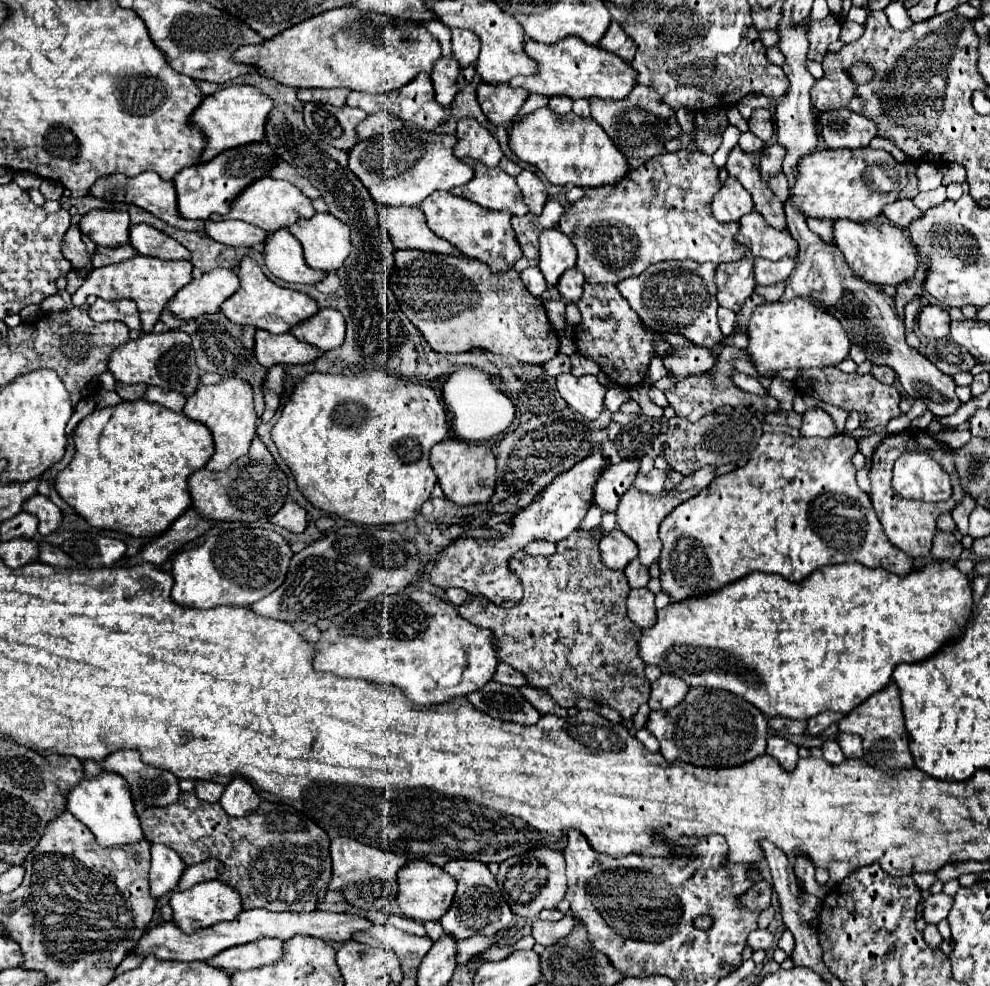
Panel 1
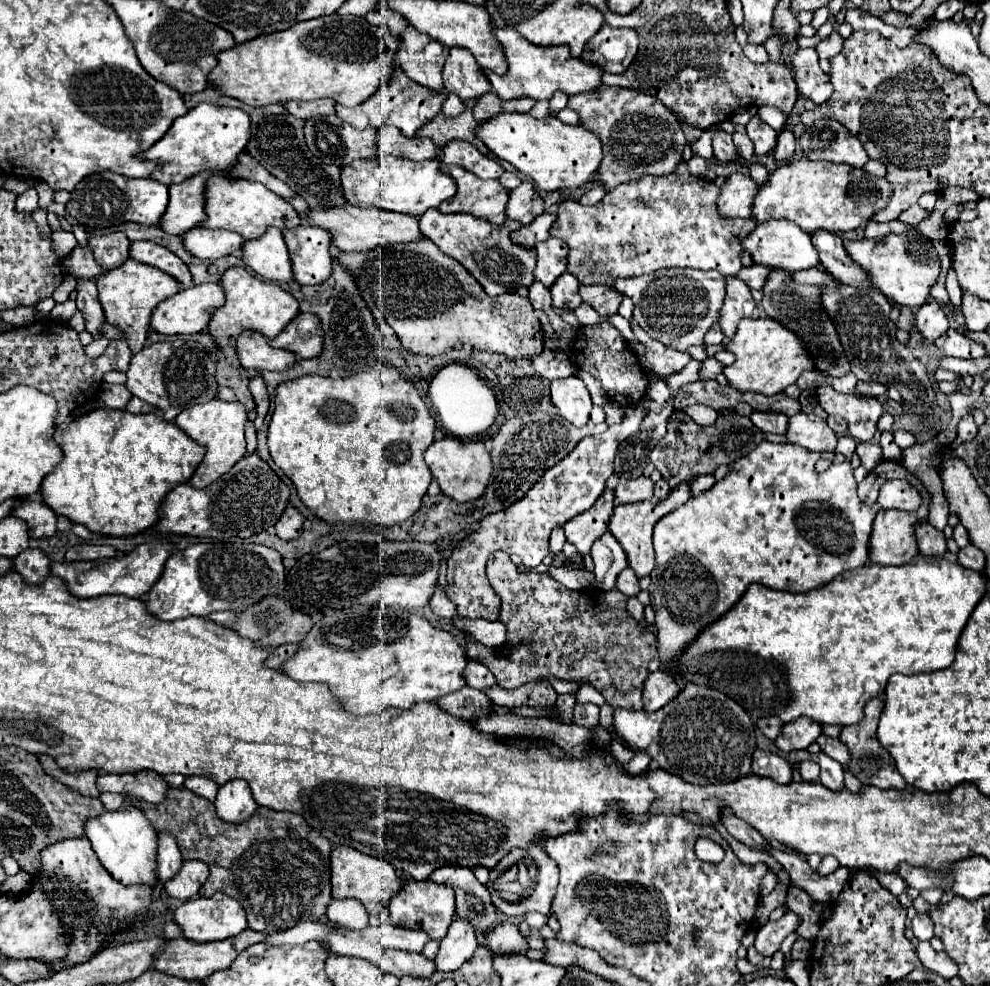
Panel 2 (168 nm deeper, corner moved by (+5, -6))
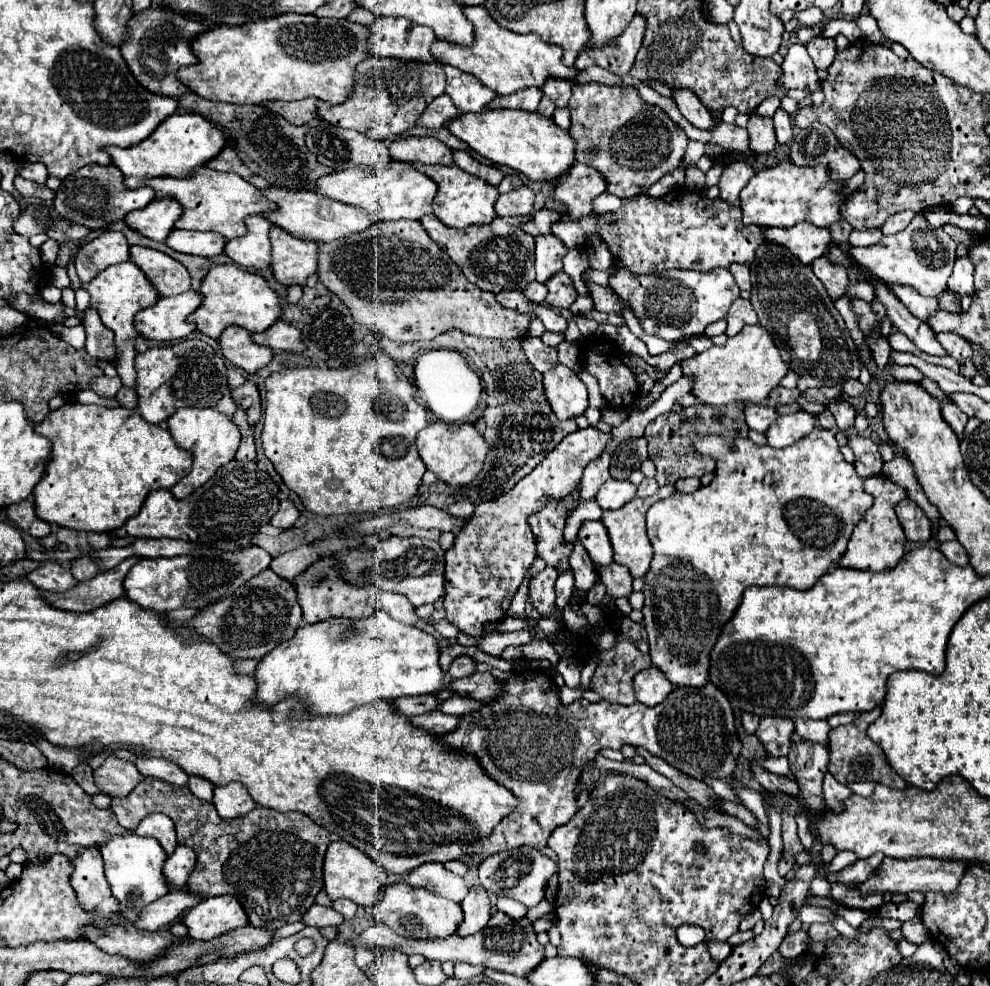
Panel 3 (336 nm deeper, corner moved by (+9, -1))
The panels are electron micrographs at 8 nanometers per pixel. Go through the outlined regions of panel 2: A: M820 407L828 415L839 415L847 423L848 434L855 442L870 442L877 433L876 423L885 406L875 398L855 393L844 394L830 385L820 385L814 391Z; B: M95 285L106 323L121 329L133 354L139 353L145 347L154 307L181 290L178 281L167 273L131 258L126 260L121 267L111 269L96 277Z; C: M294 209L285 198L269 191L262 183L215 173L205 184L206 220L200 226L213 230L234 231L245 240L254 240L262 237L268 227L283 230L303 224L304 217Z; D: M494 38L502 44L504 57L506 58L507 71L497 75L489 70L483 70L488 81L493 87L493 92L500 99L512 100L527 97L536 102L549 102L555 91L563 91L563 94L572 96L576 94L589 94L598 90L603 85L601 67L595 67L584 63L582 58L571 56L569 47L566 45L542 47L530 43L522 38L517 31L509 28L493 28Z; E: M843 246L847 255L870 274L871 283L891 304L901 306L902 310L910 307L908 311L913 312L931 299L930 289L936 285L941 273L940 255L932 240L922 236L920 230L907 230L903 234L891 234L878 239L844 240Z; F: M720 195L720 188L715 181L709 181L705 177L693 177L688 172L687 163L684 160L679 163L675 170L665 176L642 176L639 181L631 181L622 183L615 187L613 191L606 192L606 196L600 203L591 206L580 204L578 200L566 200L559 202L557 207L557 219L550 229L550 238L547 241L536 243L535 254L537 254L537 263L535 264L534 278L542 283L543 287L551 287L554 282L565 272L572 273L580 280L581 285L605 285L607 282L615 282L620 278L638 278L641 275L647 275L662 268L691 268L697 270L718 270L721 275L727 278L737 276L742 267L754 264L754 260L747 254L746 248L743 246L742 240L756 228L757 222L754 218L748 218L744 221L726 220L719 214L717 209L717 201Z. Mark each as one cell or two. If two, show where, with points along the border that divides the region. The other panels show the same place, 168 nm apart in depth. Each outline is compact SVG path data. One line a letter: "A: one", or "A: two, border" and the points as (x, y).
A: one
B: one
C: one
D: one
E: one
F: two, border (551, 236), (560, 238), (568, 247), (566, 256), (567, 271)

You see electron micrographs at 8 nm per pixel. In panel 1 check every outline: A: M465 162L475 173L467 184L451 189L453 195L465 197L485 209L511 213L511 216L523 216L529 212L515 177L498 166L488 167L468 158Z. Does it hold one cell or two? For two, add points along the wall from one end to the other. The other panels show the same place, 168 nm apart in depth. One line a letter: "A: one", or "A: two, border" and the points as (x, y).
A: one

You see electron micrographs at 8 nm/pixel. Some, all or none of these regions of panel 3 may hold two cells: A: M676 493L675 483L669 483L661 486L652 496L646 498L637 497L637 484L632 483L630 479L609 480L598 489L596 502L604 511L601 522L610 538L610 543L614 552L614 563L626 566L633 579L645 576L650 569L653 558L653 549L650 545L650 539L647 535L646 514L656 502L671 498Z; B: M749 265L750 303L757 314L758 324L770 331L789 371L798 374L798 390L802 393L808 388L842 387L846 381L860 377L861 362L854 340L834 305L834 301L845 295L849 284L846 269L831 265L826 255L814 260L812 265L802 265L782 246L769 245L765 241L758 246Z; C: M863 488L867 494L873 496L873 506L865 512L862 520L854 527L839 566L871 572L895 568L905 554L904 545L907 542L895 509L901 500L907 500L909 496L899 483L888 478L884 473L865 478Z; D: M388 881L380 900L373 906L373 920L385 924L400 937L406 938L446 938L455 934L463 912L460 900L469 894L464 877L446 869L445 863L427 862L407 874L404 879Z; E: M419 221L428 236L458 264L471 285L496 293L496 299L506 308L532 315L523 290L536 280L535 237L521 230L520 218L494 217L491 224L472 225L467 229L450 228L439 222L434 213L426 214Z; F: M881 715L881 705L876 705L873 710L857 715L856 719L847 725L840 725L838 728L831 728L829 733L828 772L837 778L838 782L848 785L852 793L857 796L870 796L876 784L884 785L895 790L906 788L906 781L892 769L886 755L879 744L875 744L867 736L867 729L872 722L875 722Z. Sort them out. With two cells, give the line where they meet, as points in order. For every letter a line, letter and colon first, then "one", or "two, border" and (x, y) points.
A: two, border (636, 497), (615, 509), (606, 509), (604, 511)
B: two, border (811, 265), (813, 273), (833, 301)
C: one
D: two, border (404, 879), (414, 887), (433, 890), (453, 900), (459, 900)
E: two, border (522, 292), (518, 289), (503, 289), (496, 293)
F: two, border (875, 784), (871, 780), (867, 780), (851, 782), (848, 785)

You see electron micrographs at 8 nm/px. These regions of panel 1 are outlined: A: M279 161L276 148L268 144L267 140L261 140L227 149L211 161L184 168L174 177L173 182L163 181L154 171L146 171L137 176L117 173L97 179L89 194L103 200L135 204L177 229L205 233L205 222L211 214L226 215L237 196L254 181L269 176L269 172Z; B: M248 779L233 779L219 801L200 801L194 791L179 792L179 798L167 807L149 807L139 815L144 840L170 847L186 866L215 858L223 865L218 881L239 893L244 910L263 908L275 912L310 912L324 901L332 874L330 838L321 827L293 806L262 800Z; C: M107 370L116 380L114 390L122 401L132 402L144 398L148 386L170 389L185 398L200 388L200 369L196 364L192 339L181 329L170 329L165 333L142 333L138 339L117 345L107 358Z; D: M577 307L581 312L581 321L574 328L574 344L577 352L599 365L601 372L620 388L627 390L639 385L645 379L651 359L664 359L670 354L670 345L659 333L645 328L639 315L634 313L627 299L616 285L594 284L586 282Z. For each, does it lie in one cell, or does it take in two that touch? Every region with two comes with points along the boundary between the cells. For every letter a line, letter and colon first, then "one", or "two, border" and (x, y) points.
A: two, border (172, 182), (177, 192), (176, 203), (178, 212), (187, 218), (202, 218), (205, 220)
B: two, border (262, 800), (257, 808), (242, 816), (232, 816), (227, 813), (218, 801)
C: two, border (116, 382), (119, 381), (125, 384), (142, 382), (147, 386)
D: one

